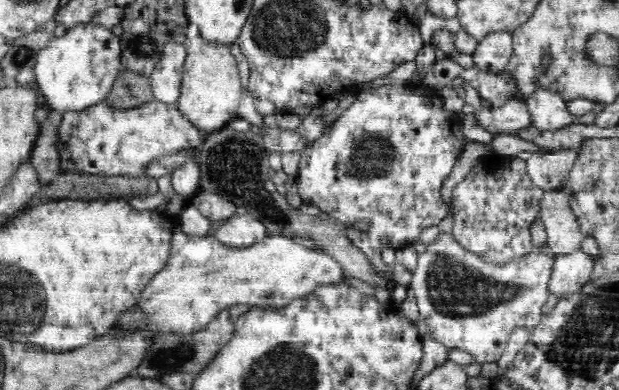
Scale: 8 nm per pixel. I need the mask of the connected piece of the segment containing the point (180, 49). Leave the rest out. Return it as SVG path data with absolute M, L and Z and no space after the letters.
M170 43L153 66L150 88L155 101L176 107L180 101L186 51L184 44Z

